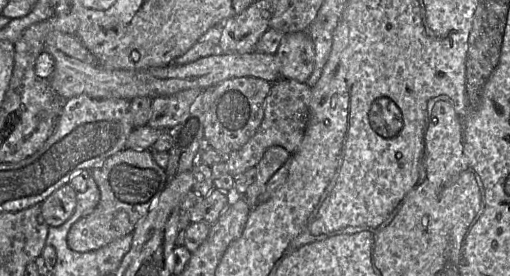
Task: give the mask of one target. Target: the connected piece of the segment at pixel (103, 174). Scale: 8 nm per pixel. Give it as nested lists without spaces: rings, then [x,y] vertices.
[[[123,149],[93,168],[91,176],[99,188],[100,200],[95,209],[77,220],[68,232],[67,244],[77,252],[97,250],[131,234],[137,222],[155,204],[168,183],[165,169],[154,161],[151,150]]]

